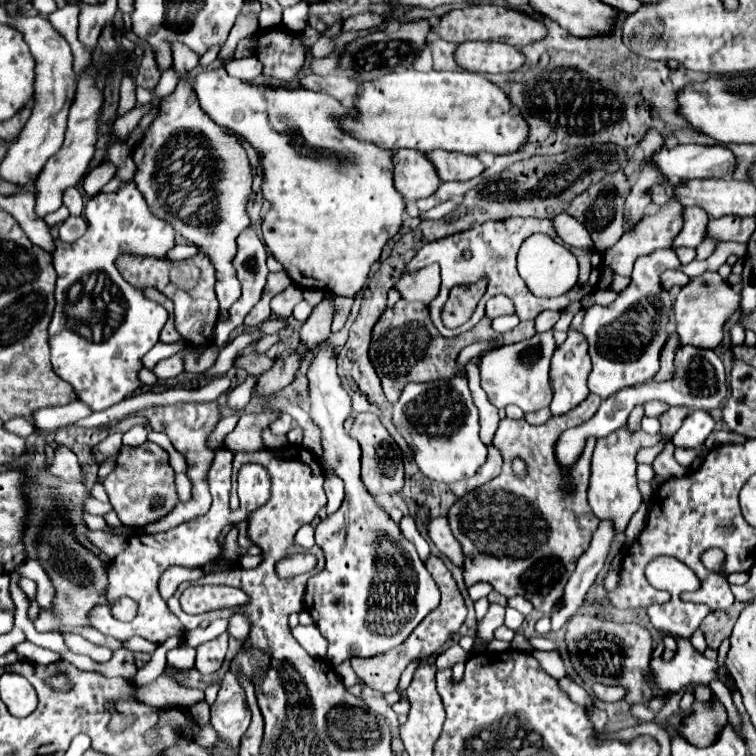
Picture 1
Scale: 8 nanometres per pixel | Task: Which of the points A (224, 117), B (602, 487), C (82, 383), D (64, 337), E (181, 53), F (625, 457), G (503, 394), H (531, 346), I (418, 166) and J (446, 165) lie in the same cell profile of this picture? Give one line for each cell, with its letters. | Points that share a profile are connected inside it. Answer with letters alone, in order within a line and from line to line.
A
B F
C D
E
G H
I
J

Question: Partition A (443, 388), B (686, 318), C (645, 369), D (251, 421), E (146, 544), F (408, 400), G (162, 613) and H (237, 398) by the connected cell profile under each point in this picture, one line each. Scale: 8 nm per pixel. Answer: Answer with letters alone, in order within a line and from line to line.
A F
B
C
D
E G
H

